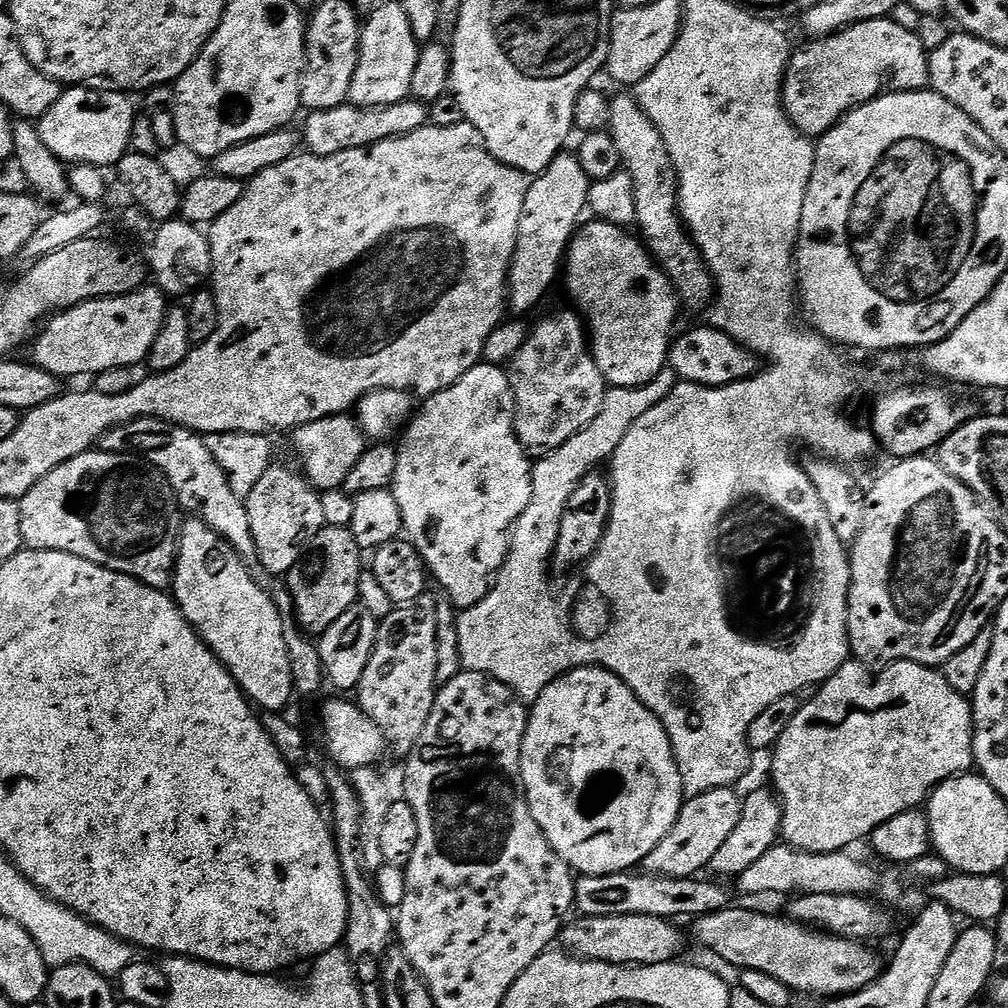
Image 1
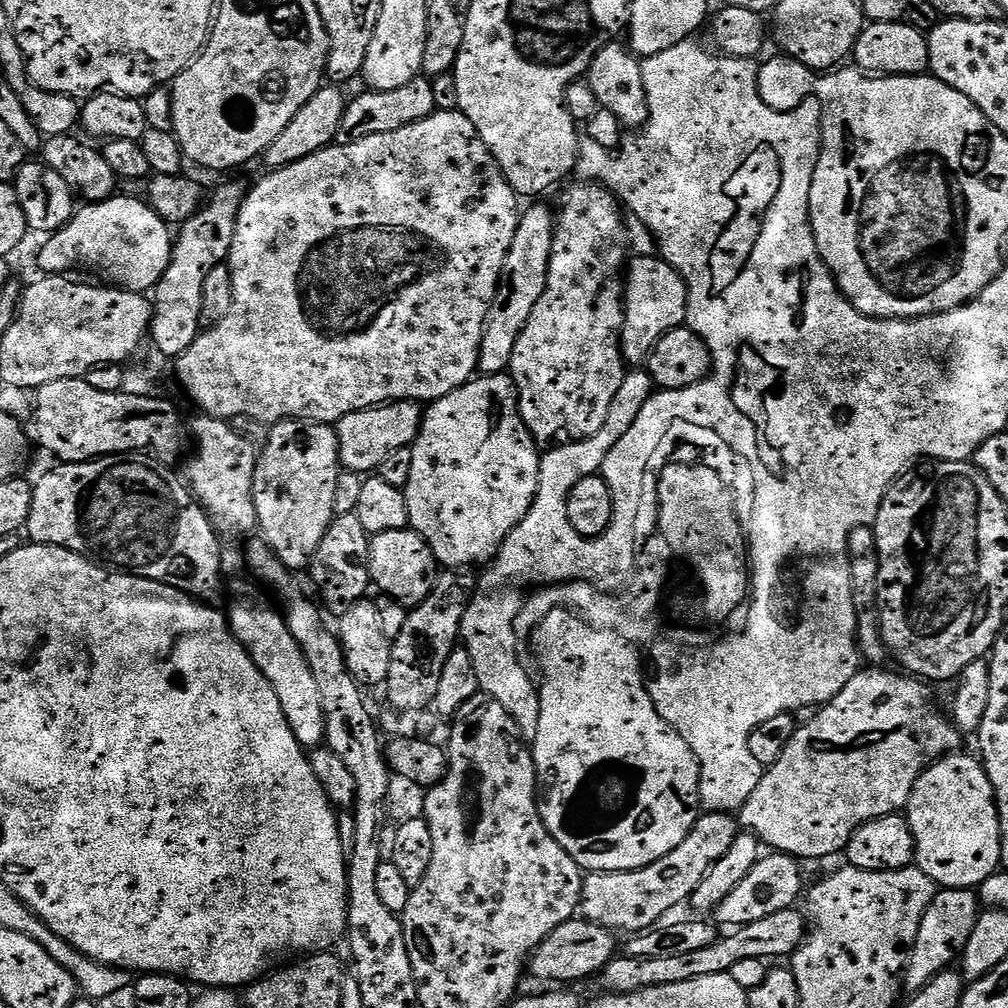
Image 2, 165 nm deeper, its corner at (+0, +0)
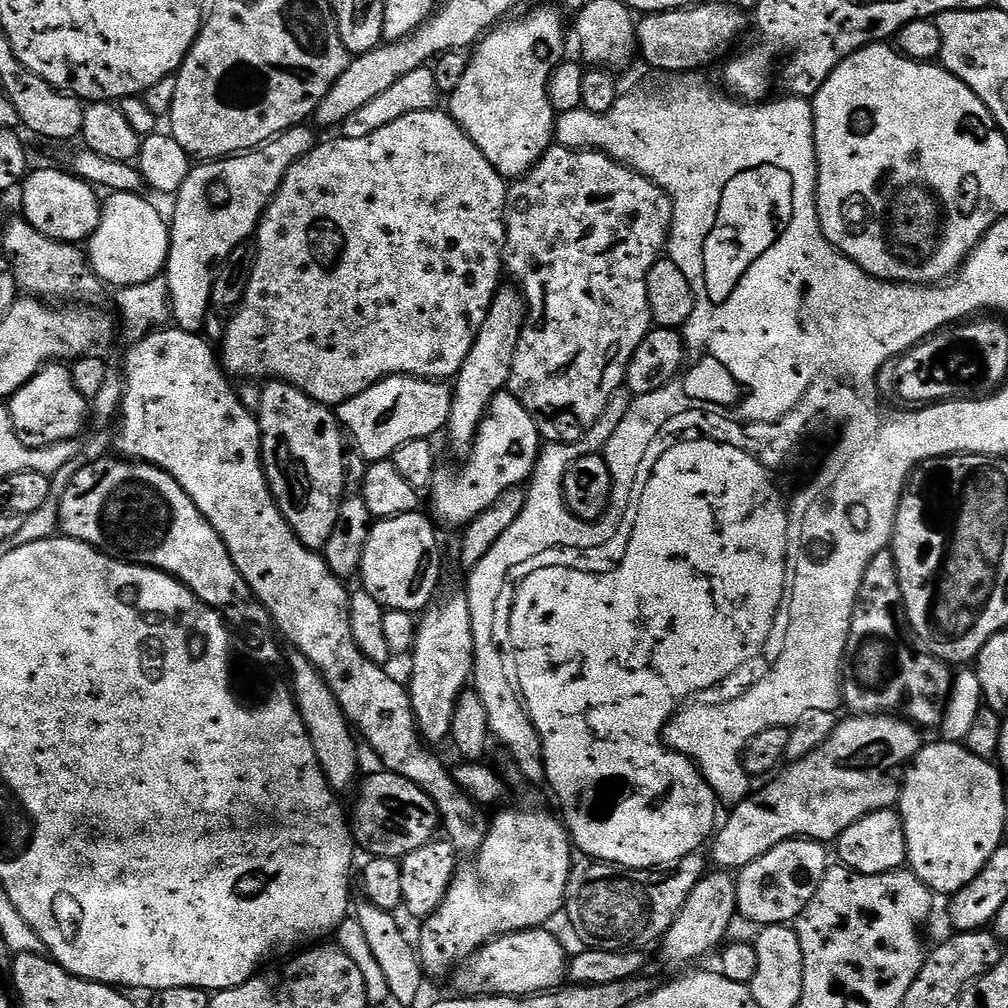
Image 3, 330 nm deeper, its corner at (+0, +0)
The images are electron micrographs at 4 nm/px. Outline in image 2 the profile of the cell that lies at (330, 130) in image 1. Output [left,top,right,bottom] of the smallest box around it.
[335,76,437,144]

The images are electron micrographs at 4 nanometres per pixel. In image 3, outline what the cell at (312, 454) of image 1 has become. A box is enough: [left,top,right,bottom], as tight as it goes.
[338,376,452,462]

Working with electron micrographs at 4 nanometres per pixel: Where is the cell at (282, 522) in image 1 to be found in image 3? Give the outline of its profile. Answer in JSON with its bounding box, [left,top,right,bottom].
[258,380,346,552]

